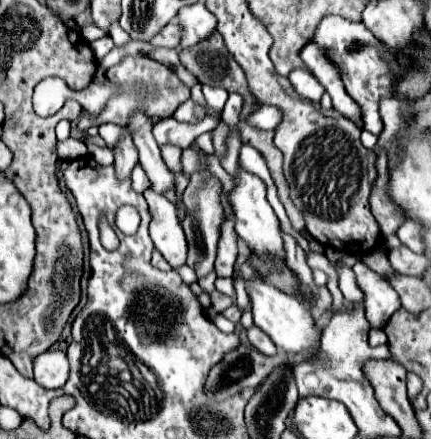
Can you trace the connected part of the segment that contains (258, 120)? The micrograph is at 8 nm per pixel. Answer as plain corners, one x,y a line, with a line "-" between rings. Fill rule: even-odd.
261,106
251,118
249,124
261,130
275,130
277,122
281,122
281,110
277,110
275,106

